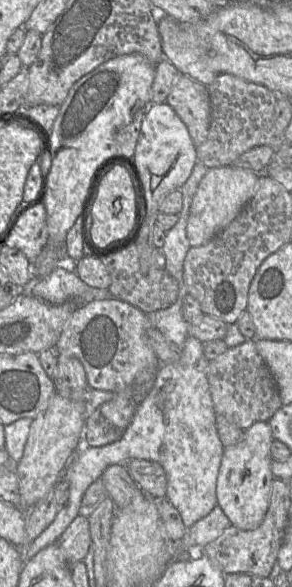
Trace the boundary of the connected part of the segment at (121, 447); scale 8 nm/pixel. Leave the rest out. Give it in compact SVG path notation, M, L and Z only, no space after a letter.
M188 336L180 350L179 360L159 367L153 388L136 408L120 440L102 447L90 447L80 441L77 452L62 475L69 485L68 502L60 508L53 522L22 549L25 559L57 543L72 521L81 514L83 495L88 487L114 464L125 465L133 459L159 463L167 476L165 498L177 509L187 529L214 509L224 446L216 428L216 413L206 373L208 364L203 343Z

